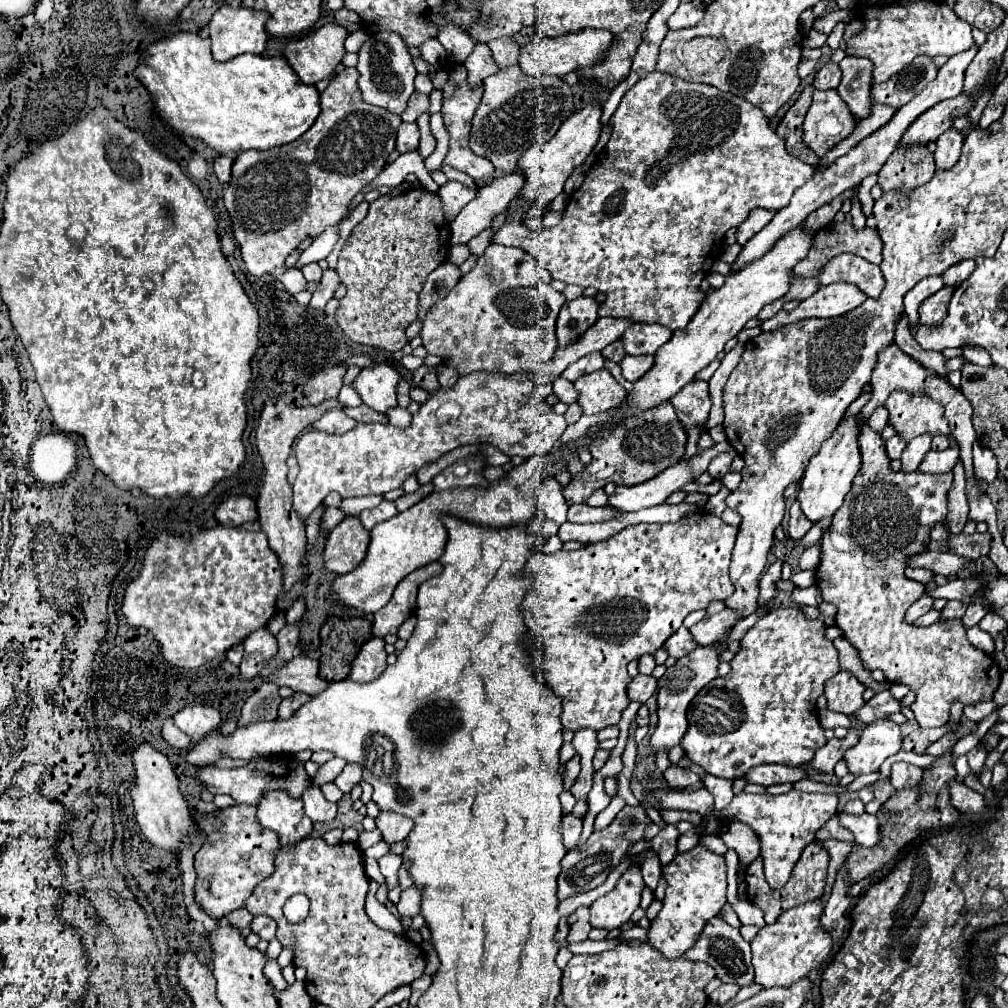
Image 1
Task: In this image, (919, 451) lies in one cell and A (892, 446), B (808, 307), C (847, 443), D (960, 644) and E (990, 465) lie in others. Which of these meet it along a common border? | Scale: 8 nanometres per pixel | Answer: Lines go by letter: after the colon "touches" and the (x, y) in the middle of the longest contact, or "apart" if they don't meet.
A: touches (903, 450)
B: apart
C: apart
D: touches (908, 472)
E: apart

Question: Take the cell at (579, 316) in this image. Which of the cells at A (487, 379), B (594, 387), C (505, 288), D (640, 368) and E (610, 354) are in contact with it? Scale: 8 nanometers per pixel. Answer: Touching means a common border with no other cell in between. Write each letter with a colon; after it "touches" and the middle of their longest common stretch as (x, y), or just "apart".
A: touches (579, 336)
B: apart
C: touches (555, 324)
D: apart
E: apart

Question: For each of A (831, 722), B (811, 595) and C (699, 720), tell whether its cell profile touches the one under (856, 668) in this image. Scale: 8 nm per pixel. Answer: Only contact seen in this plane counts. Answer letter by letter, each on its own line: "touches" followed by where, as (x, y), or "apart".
A: apart
B: apart
C: touches (838, 654)

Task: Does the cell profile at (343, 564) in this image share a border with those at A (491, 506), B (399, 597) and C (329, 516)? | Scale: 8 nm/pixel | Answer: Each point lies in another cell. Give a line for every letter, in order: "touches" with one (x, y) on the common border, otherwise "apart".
A: touches (361, 560)
B: apart
C: touches (336, 525)

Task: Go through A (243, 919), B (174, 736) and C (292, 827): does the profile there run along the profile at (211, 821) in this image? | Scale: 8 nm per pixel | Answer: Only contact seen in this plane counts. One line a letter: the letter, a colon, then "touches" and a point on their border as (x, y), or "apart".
A: touches (232, 911)
B: apart
C: touches (266, 827)

